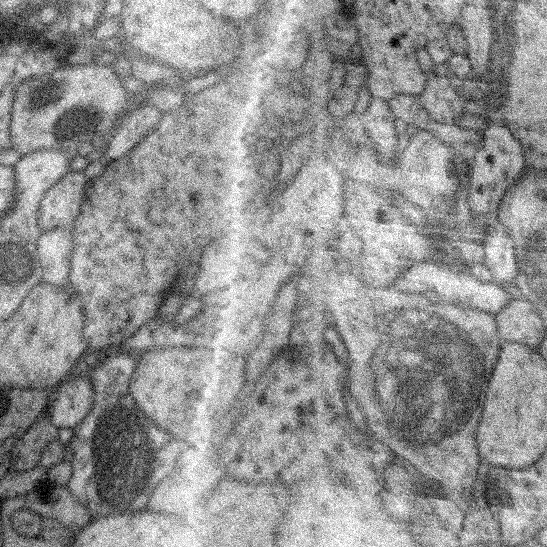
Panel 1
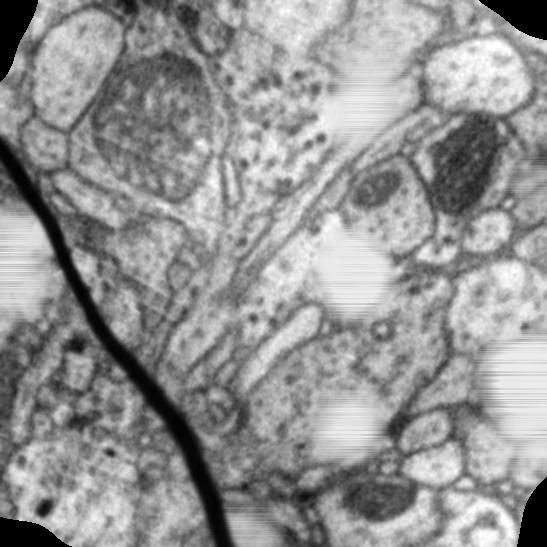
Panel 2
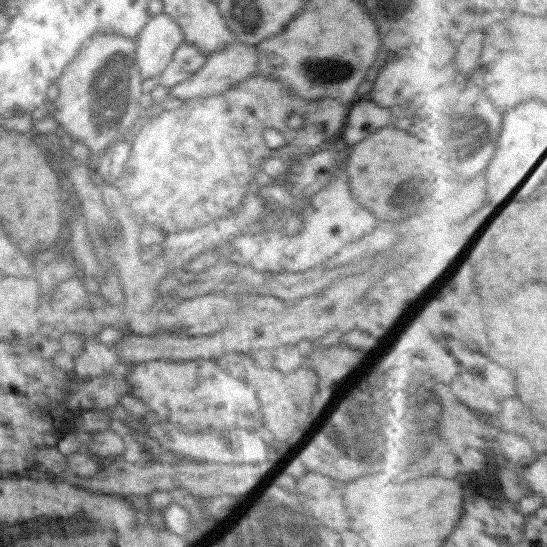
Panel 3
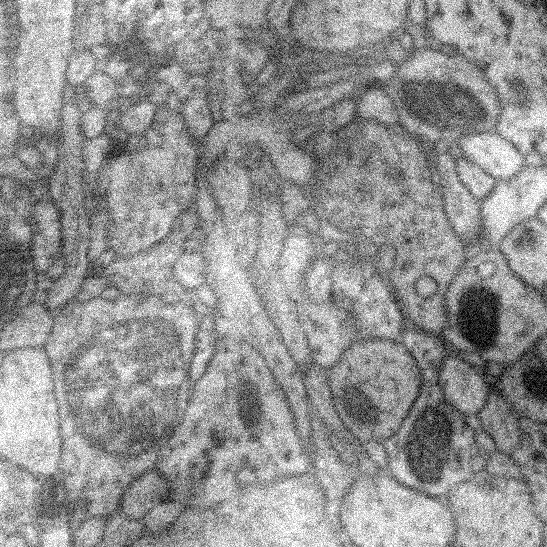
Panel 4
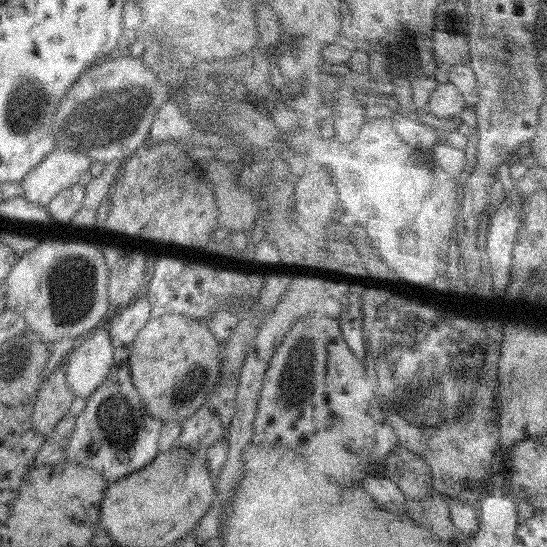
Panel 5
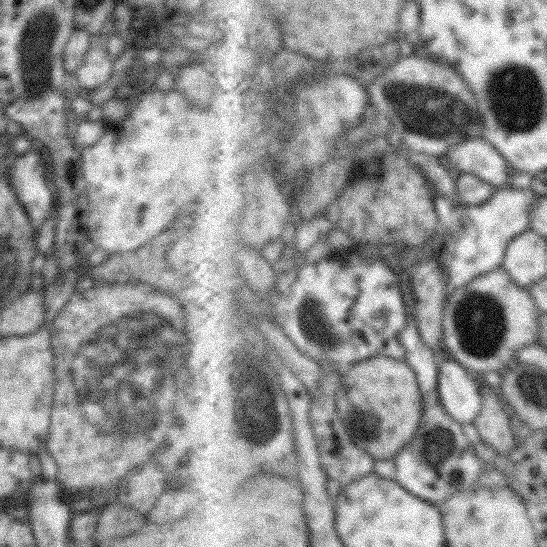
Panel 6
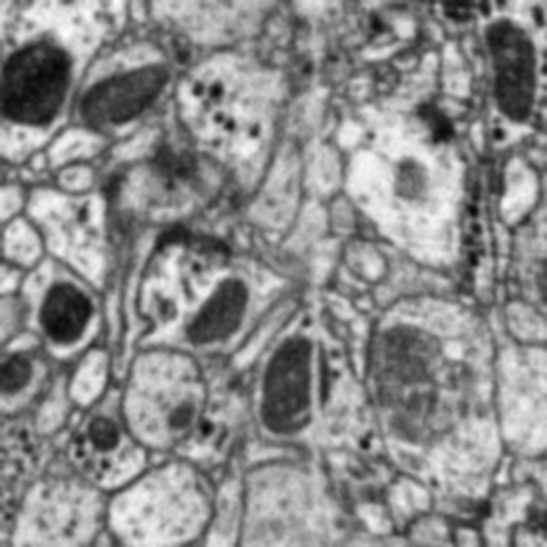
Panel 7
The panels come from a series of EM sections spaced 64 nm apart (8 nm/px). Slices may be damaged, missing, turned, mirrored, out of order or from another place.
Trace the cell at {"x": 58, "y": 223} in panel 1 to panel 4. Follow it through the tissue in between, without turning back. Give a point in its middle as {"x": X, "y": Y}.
{"x": 480, "y": 184}

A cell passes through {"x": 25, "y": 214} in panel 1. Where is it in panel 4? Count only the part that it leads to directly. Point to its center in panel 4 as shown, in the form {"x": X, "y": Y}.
{"x": 490, "y": 151}

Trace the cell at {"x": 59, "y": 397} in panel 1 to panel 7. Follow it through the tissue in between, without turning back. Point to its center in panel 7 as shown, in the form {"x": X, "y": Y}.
{"x": 88, "y": 380}

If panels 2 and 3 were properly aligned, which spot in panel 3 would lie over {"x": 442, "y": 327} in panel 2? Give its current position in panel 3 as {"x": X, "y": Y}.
{"x": 292, "y": 89}

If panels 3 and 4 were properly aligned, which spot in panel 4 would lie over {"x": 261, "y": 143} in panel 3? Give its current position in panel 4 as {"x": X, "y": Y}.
{"x": 401, "y": 255}

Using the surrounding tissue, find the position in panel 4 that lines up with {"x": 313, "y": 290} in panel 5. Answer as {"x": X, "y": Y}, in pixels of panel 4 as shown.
{"x": 237, "y": 309}

